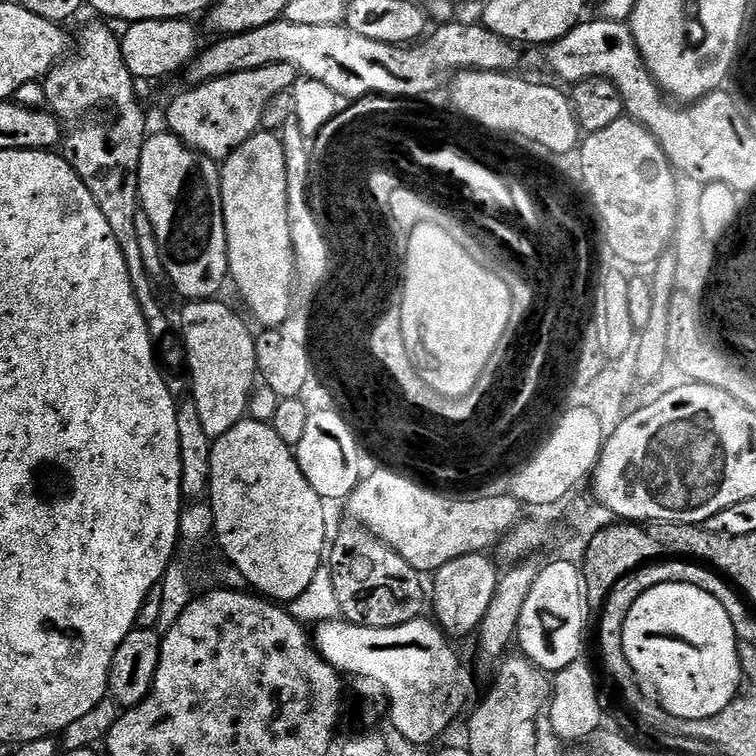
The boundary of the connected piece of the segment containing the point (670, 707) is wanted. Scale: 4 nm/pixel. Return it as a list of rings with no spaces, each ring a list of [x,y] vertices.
[[[659,584],[654,586],[654,590],[646,590],[646,594],[642,594],[642,598],[638,598],[638,602],[634,602],[634,606],[626,618],[622,642],[626,646],[626,658],[630,658],[630,666],[647,687],[649,684],[656,691],[656,696],[660,699],[661,706],[664,707],[663,711],[674,718],[711,718],[714,714],[718,714],[720,710],[726,709],[726,706],[730,706],[730,702],[736,699],[742,687],[740,655],[736,649],[738,641],[734,626],[730,622],[730,614],[726,614],[726,610],[722,606],[722,602],[718,602],[718,598],[706,594],[706,590],[698,590],[698,586],[690,586],[689,584]]]

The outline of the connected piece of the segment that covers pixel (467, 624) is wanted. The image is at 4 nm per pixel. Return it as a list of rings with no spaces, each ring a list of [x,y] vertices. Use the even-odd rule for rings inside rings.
[[[475,552],[469,556],[459,556],[446,566],[437,568],[430,580],[430,612],[441,632],[449,637],[466,636],[475,633],[480,627],[482,618],[494,598],[498,571],[487,560],[487,555]]]

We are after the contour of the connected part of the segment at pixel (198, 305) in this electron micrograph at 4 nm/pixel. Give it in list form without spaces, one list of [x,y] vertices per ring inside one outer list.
[[[213,298],[210,300],[194,300],[185,303],[184,309],[180,312],[180,324],[184,327],[184,348],[188,351],[188,368],[192,371],[192,392],[190,392],[190,398],[198,406],[198,415],[200,421],[202,421],[203,429],[206,430],[206,434],[211,438],[226,434],[226,430],[234,430],[234,426],[238,426],[240,420],[245,419],[249,415],[248,412],[248,399],[252,396],[252,387],[258,384],[258,373],[256,368],[255,358],[255,344],[256,336],[254,332],[248,329],[248,324],[231,308],[228,304],[223,304],[223,299]]]

